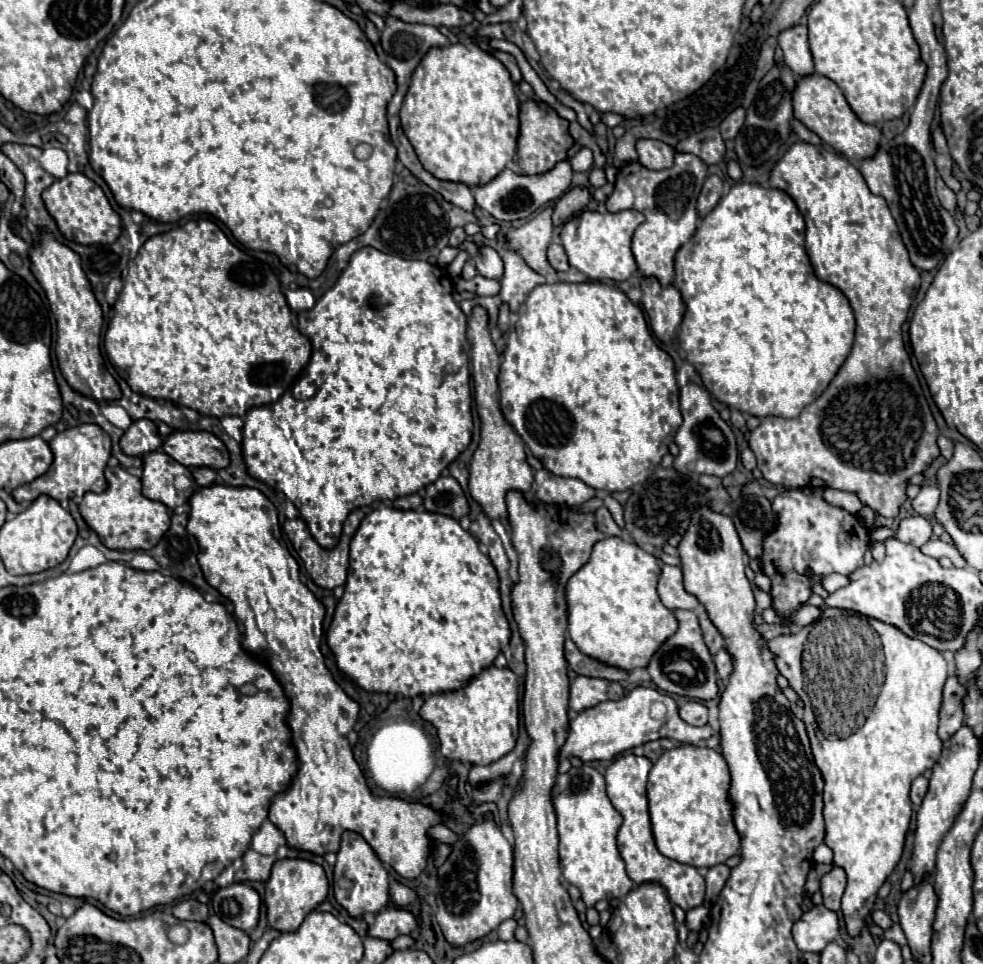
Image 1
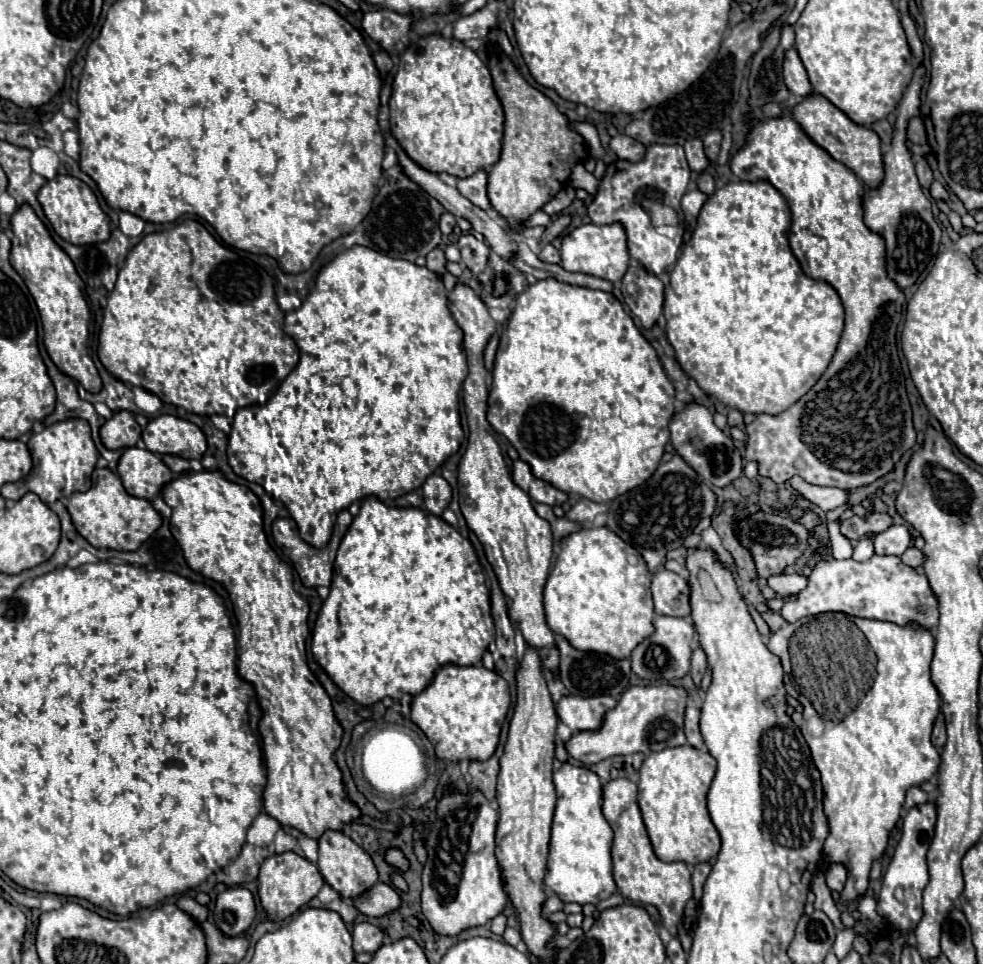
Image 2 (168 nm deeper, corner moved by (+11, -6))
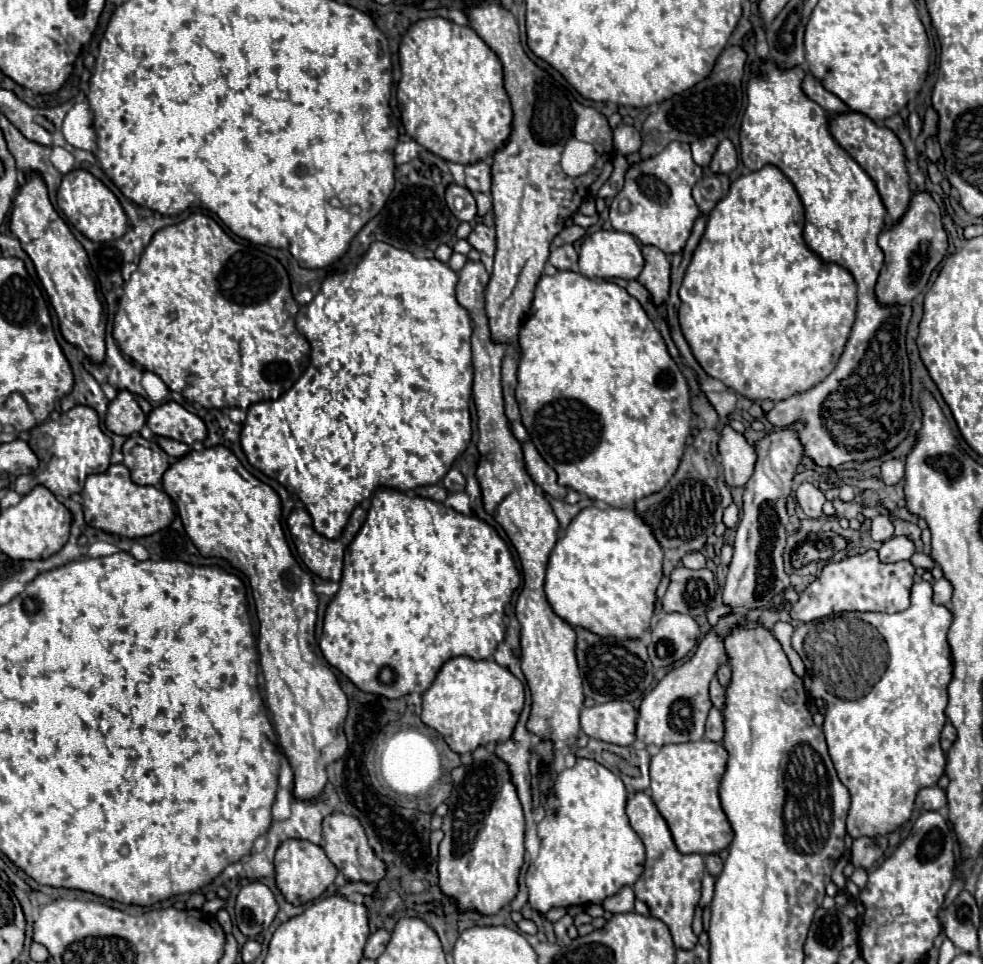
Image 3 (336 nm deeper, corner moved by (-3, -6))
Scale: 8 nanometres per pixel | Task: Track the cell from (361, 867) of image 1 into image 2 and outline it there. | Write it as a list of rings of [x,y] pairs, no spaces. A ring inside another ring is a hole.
[[[327,830],[319,838],[317,866],[319,866],[319,872],[325,880],[325,884],[329,884],[343,898],[357,900],[377,882],[377,870],[375,870],[375,864],[373,864],[371,856],[363,848],[359,848],[351,838],[347,838],[343,832],[337,832],[337,830]]]

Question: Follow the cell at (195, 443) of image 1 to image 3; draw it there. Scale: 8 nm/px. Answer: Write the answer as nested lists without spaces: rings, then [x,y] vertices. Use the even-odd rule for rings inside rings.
[[[163,402],[153,408],[147,416],[147,426],[157,436],[167,436],[185,444],[193,444],[197,440],[205,440],[207,428],[203,420],[191,412],[187,412],[177,402]]]

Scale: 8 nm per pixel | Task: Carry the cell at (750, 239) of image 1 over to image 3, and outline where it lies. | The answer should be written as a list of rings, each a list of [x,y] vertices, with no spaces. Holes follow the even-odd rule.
[[[773,164],[763,166],[757,172],[749,172],[745,176],[739,176],[735,182],[731,182],[731,188],[727,192],[727,196],[717,202],[717,206],[711,210],[709,218],[707,218],[707,226],[705,232],[693,252],[691,264],[685,272],[683,278],[683,290],[681,290],[681,308],[679,308],[679,324],[681,330],[685,334],[685,340],[689,342],[697,362],[703,366],[703,370],[711,376],[717,378],[721,382],[725,382],[727,386],[731,386],[733,390],[737,390],[739,394],[751,398],[751,400],[783,400],[789,398],[791,394],[809,390],[811,386],[819,384],[823,378],[827,378],[835,364],[839,362],[839,356],[845,348],[847,336],[851,332],[851,326],[855,322],[855,308],[857,308],[857,288],[855,288],[855,280],[851,276],[851,272],[839,264],[833,262],[825,262],[823,258],[819,258],[803,240],[803,224],[805,224],[805,214],[803,214],[803,204],[793,188],[793,184],[787,180],[787,176]]]

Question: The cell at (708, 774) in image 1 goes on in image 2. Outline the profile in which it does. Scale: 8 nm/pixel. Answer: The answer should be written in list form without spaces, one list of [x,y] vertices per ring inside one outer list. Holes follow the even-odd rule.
[[[693,746],[665,748],[645,758],[639,772],[639,808],[653,844],[663,862],[709,862],[721,850],[719,834],[707,812],[707,792],[715,776],[715,760]]]

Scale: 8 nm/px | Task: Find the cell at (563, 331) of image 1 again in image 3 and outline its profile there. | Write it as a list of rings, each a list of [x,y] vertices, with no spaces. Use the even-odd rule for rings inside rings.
[[[557,270],[553,276],[541,276],[541,280],[535,286],[535,298],[529,314],[525,316],[525,322],[519,332],[519,344],[521,344],[521,358],[519,358],[519,370],[517,370],[517,402],[521,408],[521,422],[529,432],[531,442],[543,456],[543,460],[557,472],[559,484],[577,490],[579,494],[589,496],[591,500],[607,502],[607,506],[613,508],[631,508],[633,502],[651,496],[655,492],[661,492],[671,476],[675,474],[679,460],[683,456],[685,440],[691,432],[691,406],[689,406],[689,386],[675,364],[675,360],[669,356],[667,346],[653,326],[653,322],[647,318],[645,310],[641,304],[627,294],[625,288],[617,286],[615,282],[605,282],[605,280],[591,280],[585,278],[579,272],[573,270]]]

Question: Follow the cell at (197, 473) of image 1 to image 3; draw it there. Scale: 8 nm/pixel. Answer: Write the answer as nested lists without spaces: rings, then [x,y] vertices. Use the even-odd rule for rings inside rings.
[[[153,436],[153,442],[157,442],[173,458],[179,458],[179,454],[187,454],[187,450],[191,450],[191,446],[187,446],[185,442],[177,442],[177,440],[163,438],[163,436]]]

